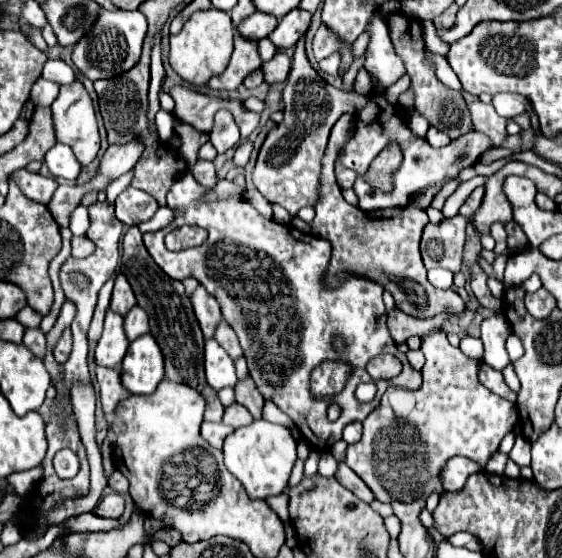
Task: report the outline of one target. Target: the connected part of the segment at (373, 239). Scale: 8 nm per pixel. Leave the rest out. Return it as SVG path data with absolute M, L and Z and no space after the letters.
M344 113L330 131L328 149L322 159L322 175L318 187L318 201L314 205L316 217L312 221L312 233L324 237L332 243L332 259L324 277L324 285L340 287L348 277L364 277L374 283L380 283L386 291L392 293L396 307L412 317L434 317L442 311L464 311L462 297L452 289L436 289L428 277L426 267L420 257L420 237L422 229L428 225L428 215L418 207L404 209L384 209L374 213L364 213L356 205L344 201L340 187L332 175L334 161L338 157L344 139L352 135L352 113Z

